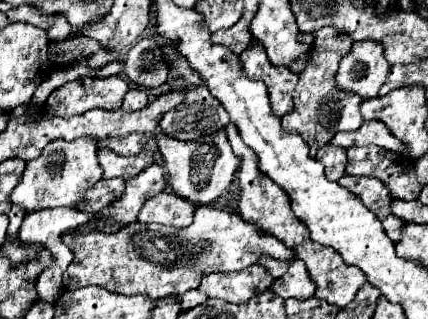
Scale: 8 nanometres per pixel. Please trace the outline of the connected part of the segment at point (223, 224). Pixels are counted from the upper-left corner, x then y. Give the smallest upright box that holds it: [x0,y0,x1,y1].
[62,205,292,299]

